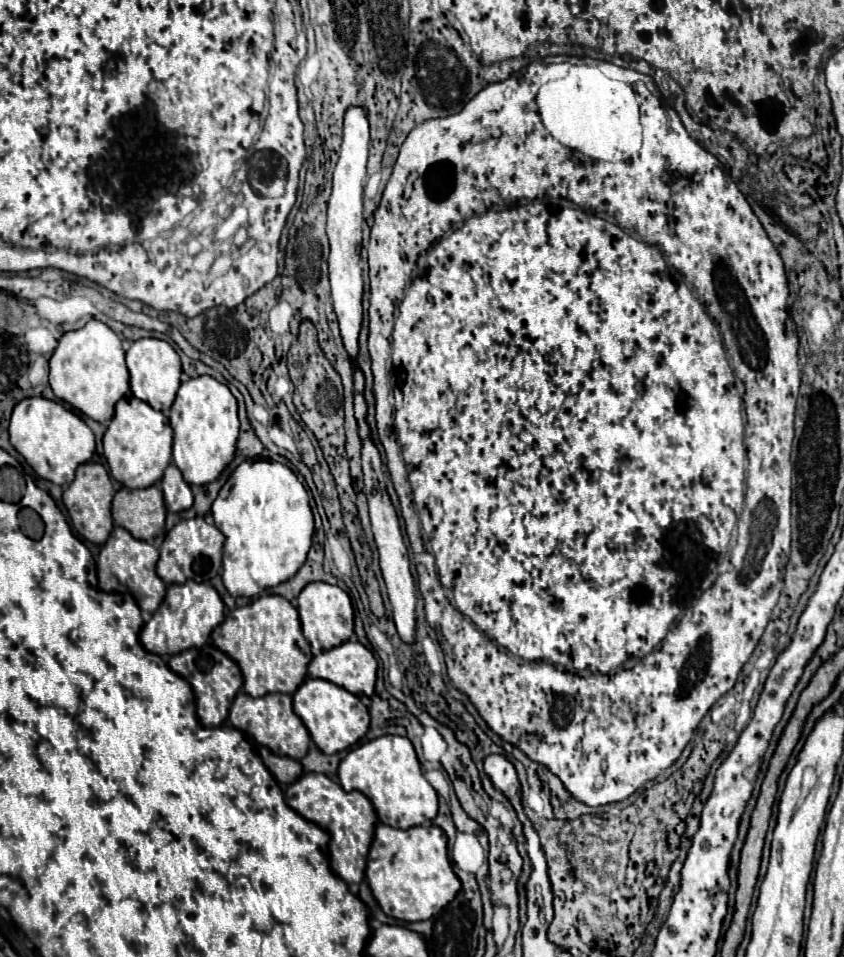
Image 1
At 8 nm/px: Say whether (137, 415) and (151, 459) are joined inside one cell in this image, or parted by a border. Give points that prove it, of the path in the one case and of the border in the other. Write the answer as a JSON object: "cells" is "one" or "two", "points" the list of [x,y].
{"cells":"one","points":[[144,437]]}

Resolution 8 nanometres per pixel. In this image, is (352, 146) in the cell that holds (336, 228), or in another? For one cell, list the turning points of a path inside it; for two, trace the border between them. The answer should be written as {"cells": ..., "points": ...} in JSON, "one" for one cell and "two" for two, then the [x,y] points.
{"cells":"one","points":[[344,214]]}

